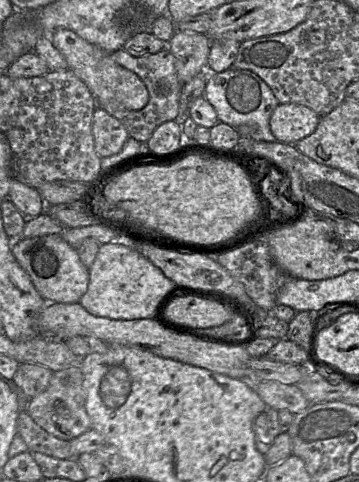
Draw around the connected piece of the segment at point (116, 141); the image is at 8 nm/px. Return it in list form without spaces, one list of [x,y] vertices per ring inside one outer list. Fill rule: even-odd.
[[[100,107],[93,113],[92,134],[95,151],[101,158],[119,153],[129,139],[125,126]]]

